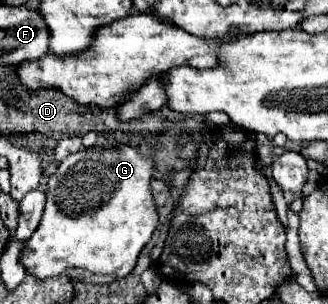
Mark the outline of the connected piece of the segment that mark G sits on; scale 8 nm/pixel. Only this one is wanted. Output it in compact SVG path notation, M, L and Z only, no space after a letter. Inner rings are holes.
M130 144L112 148L92 146L64 158L46 184L46 208L36 232L24 242L22 264L38 278L66 274L72 280L108 284L128 276L138 260L138 254L152 238L158 226L158 208L152 196L152 180L156 174L154 158L142 154Z

